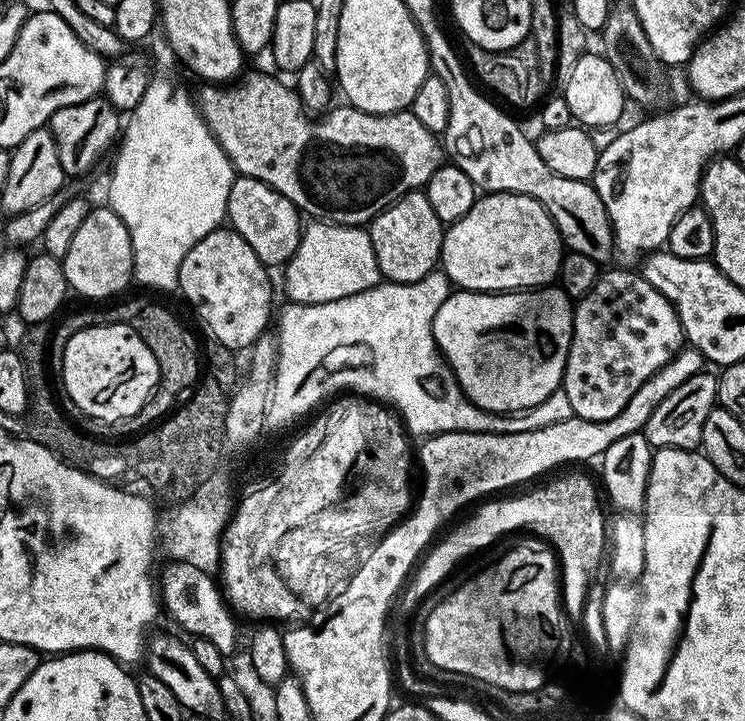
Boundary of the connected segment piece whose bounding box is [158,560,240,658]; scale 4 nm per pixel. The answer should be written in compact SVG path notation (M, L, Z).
M172 560L166 564L168 565L165 566L164 573L161 576L159 573L158 576L158 595L166 616L168 612L170 619L177 620L189 632L189 637L206 638L206 642L211 642L216 649L222 650L225 658L232 658L236 647L240 644L240 628L236 625L237 617L217 577L210 573L203 573L187 562Z

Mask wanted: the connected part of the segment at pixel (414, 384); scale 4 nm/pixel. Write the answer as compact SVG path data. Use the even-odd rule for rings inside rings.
M437 270L426 274L426 278L418 282L409 284L381 282L370 290L362 290L358 294L350 294L334 302L289 303L288 312L280 316L278 360L283 371L285 368L288 372L304 373L300 376L300 385L297 388L281 390L280 408L271 409L271 419L276 419L280 424L292 424L299 416L306 415L311 408L319 409L329 398L348 393L388 405L403 420L405 429L413 437L427 438L437 436L439 432L524 431L526 421L523 415L483 412L476 404L470 403L464 391L460 389L456 375L448 367L448 361L440 355L440 349L434 342L432 327L434 314L438 314L438 306L446 302L448 295L450 295L448 275L442 270Z

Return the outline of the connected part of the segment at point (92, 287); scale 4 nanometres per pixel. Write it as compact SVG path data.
M111 206L103 207L93 207L92 212L86 214L86 222L82 222L62 261L69 289L75 295L77 292L88 300L96 300L92 302L104 302L100 300L118 295L134 280L134 254L130 234L116 211Z

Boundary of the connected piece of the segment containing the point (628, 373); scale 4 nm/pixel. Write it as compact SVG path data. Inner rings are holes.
M612 268L601 271L592 289L575 301L572 314L572 341L564 367L562 393L568 399L571 415L581 416L590 422L602 422L614 418L614 414L622 414L626 410L626 402L638 394L642 382L662 366L666 366L685 347L682 322L671 302L639 271L627 272L624 268Z

